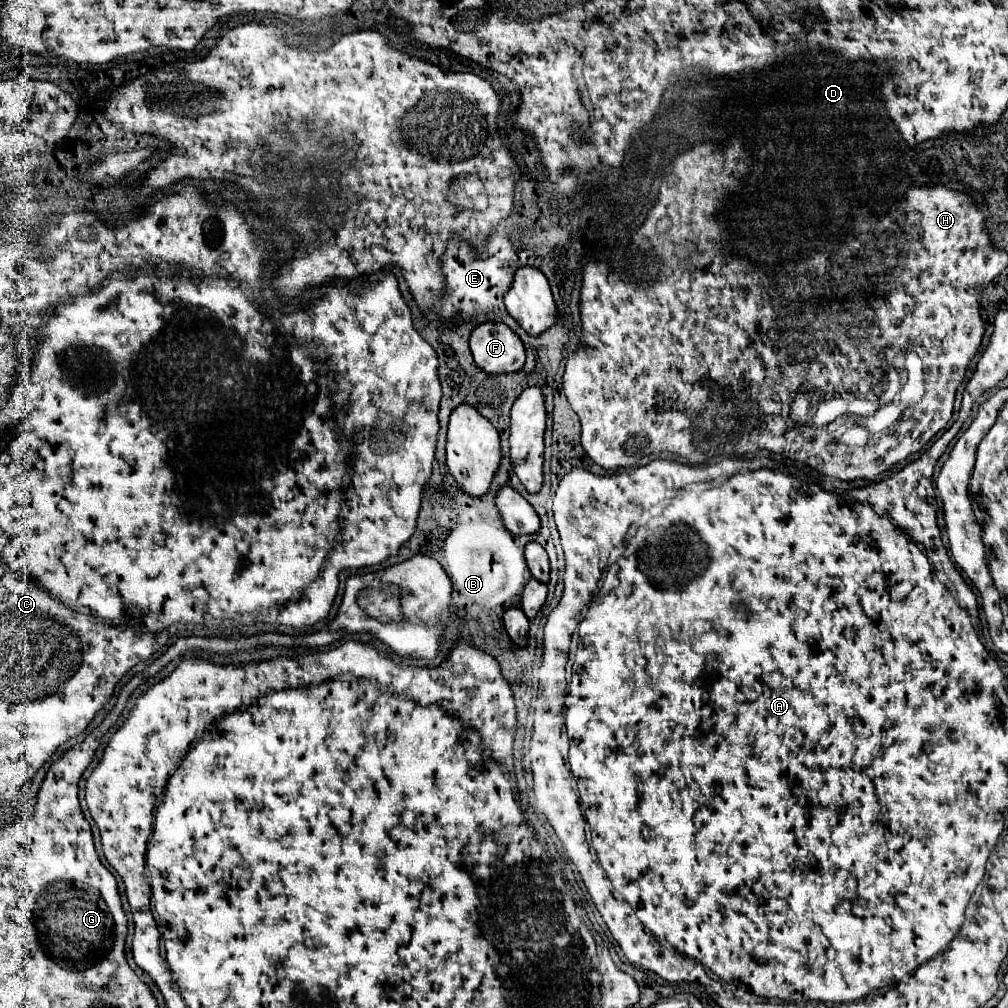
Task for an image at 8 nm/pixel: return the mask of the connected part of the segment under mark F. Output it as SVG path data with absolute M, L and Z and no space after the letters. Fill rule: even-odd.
M481 323L471 333L471 353L485 373L515 373L525 363L525 347L505 323Z

